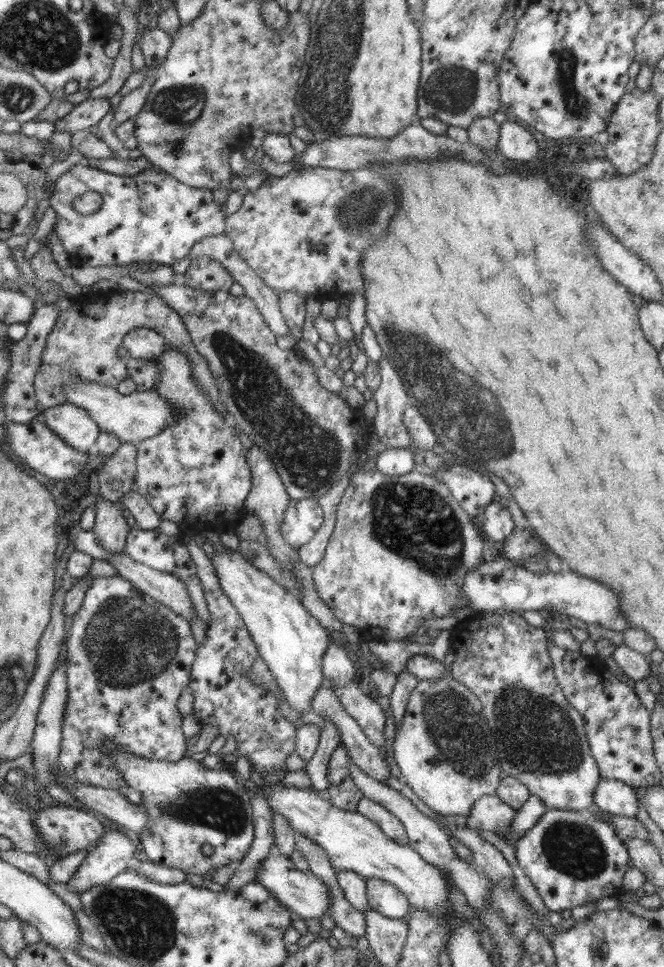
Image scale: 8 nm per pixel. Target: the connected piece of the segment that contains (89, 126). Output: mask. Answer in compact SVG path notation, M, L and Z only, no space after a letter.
M92 98L78 103L74 108L55 123L56 133L68 132L71 135L80 130L95 131L100 120L106 118L110 110L110 98Z

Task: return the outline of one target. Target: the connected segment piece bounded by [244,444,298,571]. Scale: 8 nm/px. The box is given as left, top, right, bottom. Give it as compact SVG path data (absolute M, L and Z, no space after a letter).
M254 444L250 448L250 452L247 452L247 463L250 467L250 472L252 474L252 490L250 490L250 496L246 498L246 504L244 504L244 511L246 511L246 516L254 516L260 519L262 522L263 532L266 535L266 547L268 548L268 553L280 561L285 568L292 568L294 571L294 561L298 559L297 550L290 548L286 544L286 540L282 538L282 521L284 521L284 514L289 512L291 499L289 498L289 493L286 493L280 477L278 477L278 472L276 472L274 464L270 460L268 453L262 448L258 448Z

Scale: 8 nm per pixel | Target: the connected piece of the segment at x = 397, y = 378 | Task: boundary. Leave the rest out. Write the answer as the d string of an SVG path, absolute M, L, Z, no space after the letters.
M381 358L381 383L368 396L372 397L377 406L377 414L372 423L372 432L379 436L388 448L406 449L411 444L411 436L403 423L405 408L411 406L399 372L394 365Z

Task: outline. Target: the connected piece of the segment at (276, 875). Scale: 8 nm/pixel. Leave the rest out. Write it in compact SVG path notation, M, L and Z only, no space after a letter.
M271 852L260 865L255 879L258 883L263 884L282 905L290 908L292 912L300 914L304 919L319 919L324 914L328 915L331 900L327 884L310 871L302 873L302 871L296 869L290 858L286 858L277 852Z

